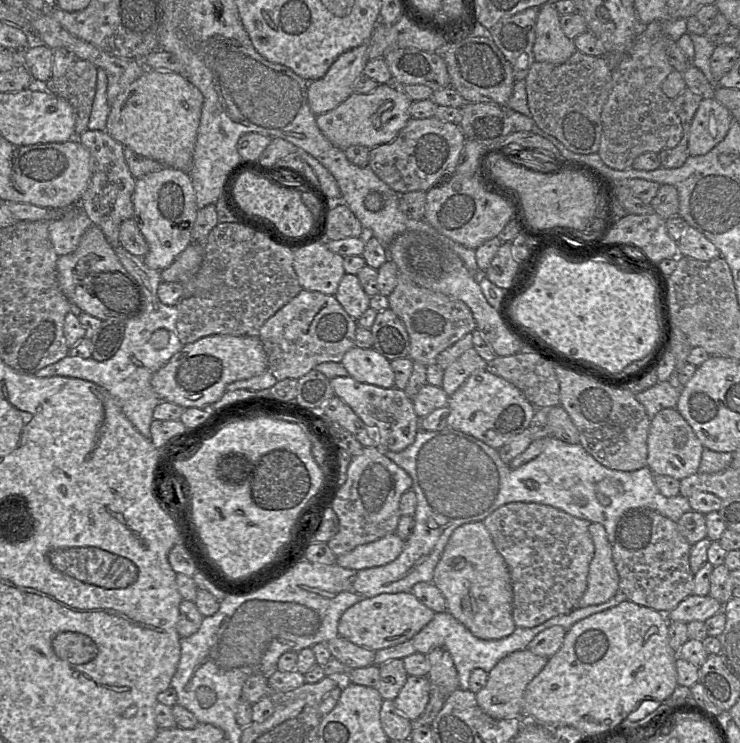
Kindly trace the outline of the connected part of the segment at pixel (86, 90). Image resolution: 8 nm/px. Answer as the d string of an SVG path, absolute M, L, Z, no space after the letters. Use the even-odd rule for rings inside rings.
M76 59L61 77L53 77L44 84L46 90L67 100L75 111L75 134L88 129L97 85L97 67L90 61Z

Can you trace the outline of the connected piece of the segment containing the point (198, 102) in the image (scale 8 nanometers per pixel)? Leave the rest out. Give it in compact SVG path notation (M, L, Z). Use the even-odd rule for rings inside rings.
M146 69L110 105L106 132L124 147L165 167L189 172L203 105L201 91L184 75Z

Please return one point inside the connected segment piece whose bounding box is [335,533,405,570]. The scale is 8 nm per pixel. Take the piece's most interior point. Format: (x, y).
(382, 551)

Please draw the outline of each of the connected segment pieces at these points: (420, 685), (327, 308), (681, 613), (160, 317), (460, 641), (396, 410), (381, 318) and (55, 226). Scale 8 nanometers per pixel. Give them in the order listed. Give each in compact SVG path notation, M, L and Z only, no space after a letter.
M408 675L404 686L393 700L396 708L414 722L423 713L430 694L430 682L427 676Z
M302 289L296 297L280 308L262 325L258 337L267 355L268 371L276 380L298 380L314 370L319 364L327 362L341 363L346 352L355 347L357 328L357 320L347 314L334 295Z
M691 594L682 600L674 609L665 613L668 621L689 623L704 622L723 608L723 604L710 595L699 596Z
M116 246L114 251L123 267L137 281L144 297L142 311L126 321L124 338L119 349L110 359L101 362L92 358L66 356L38 370L34 375L40 378L55 376L78 378L103 387L118 402L124 415L140 434L151 440L153 411L161 403L161 399L151 386L151 379L183 347L176 328L178 309L176 306L163 304L158 298L157 290L162 281L161 271L148 268L141 258L132 255L122 246Z
M618 591L612 598L602 604L587 607L576 607L573 611L568 614L556 616L533 628L516 627L515 631L511 635L498 640L482 640L477 638L467 627L465 627L461 622L459 622L448 611L442 613L435 613L432 621L426 627L424 627L418 634L416 634L411 640L416 652L422 653L424 655L429 654L432 650L439 647L446 648L451 654L459 676L458 689L468 690L469 678L472 670L480 668L488 673L504 657L508 656L513 652L527 649L530 642L539 633L545 631L546 629L552 626L562 626L565 629L569 629L580 620L583 620L595 613L599 613L609 608L612 608L625 600L625 595Z
M350 376L330 379L330 386L334 395L344 401L373 432L377 447L401 452L414 442L420 429L420 418L414 411L412 400L403 390L360 383Z
M391 309L378 312L370 331L372 349L388 361L409 356L409 335L401 319Z
M80 205L70 207L68 214L51 221L49 237L58 256L72 253L85 231L93 225Z

